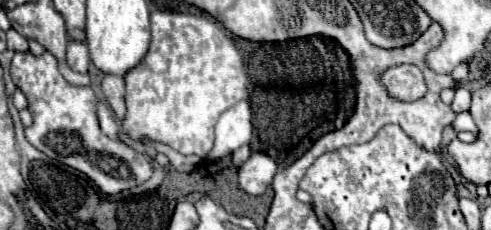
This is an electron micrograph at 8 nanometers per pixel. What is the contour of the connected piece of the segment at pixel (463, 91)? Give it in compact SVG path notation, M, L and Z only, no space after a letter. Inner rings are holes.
M458 86L458 88L456 88L456 98L454 98L454 102L452 102L454 112L458 114L458 112L468 110L468 108L470 108L470 102L472 102L472 92L470 92L466 86Z

